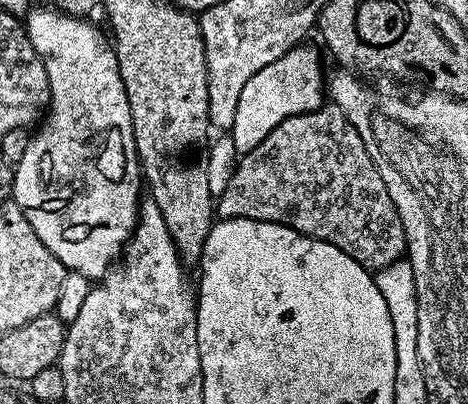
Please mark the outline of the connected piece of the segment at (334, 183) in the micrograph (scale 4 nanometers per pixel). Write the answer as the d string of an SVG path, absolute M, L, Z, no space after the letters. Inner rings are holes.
M324 106L285 118L257 147L242 153L228 186L217 197L217 212L225 220L244 216L284 224L307 236L336 244L368 270L388 268L407 250L407 232L399 211L393 206L393 198L389 198L377 166L366 153L361 134L357 134L338 106Z

